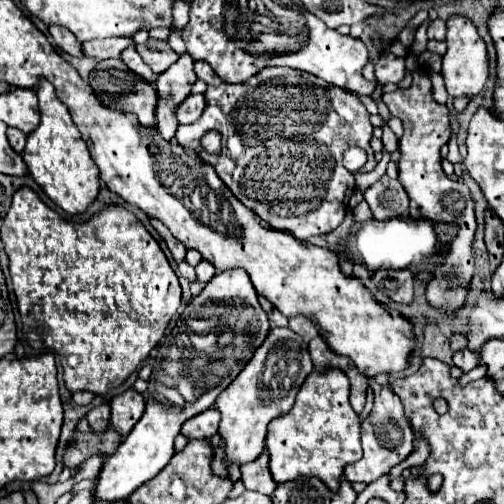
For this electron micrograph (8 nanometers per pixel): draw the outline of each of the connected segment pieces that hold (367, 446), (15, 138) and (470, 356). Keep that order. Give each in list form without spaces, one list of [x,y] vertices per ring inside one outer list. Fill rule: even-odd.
[[[374,384],[374,396],[376,396],[374,408],[362,420],[360,442],[362,442],[362,448],[364,448],[364,456],[362,456],[362,460],[346,466],[344,476],[346,476],[348,482],[364,482],[364,484],[374,482],[376,478],[388,474],[390,468],[400,464],[414,448],[412,446],[414,432],[412,432],[408,418],[404,416],[404,408],[402,408],[400,398],[390,390],[390,386],[378,386],[378,384]]]
[[[8,128],[8,142],[10,142],[14,152],[22,154],[22,150],[26,146],[26,136],[20,130],[16,130],[16,128]]]
[[[462,350],[454,354],[454,366],[458,366],[462,372],[470,372],[478,362],[478,356],[470,350]]]

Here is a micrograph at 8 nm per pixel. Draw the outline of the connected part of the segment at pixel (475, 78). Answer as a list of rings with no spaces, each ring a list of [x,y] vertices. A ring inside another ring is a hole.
[[[452,16],[446,22],[446,26],[448,26],[448,36],[446,36],[448,50],[444,54],[444,64],[442,64],[442,78],[446,82],[446,92],[452,98],[458,98],[458,96],[474,98],[474,96],[480,94],[480,90],[484,88],[484,82],[488,78],[486,44],[480,38],[474,24],[464,16]]]

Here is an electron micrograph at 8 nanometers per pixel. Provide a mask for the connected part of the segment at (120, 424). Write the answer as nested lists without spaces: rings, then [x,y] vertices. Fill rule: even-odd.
[[[130,388],[130,390],[122,392],[120,396],[112,398],[110,408],[112,408],[112,416],[110,416],[112,428],[118,434],[128,436],[130,430],[134,428],[134,424],[144,414],[144,396],[138,394],[134,388]]]

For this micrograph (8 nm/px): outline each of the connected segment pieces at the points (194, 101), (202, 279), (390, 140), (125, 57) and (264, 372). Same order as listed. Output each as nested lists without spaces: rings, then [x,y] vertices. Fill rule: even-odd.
[[[190,94],[190,98],[186,98],[186,102],[182,102],[182,106],[178,108],[178,122],[180,124],[196,122],[202,116],[204,108],[206,108],[206,96]]]
[[[202,260],[202,262],[196,266],[196,274],[198,274],[198,282],[200,282],[200,284],[208,284],[208,282],[212,280],[212,276],[216,274],[216,270],[210,268],[206,260]]]
[[[386,124],[384,128],[384,136],[382,136],[382,144],[384,144],[384,150],[388,152],[388,154],[392,154],[396,148],[398,148],[398,138],[394,136],[394,132],[390,130],[390,126]]]
[[[130,46],[130,50],[124,50],[124,54],[122,54],[122,62],[134,72],[134,74],[138,74],[144,82],[156,82],[156,76],[154,76],[154,72],[142,62],[142,58],[140,58],[140,54],[136,52],[136,48],[134,46]]]
[[[272,328],[266,342],[254,352],[254,358],[214,402],[222,416],[218,434],[224,442],[224,466],[248,464],[264,452],[268,424],[290,412],[300,386],[312,370],[306,342],[290,328]]]

